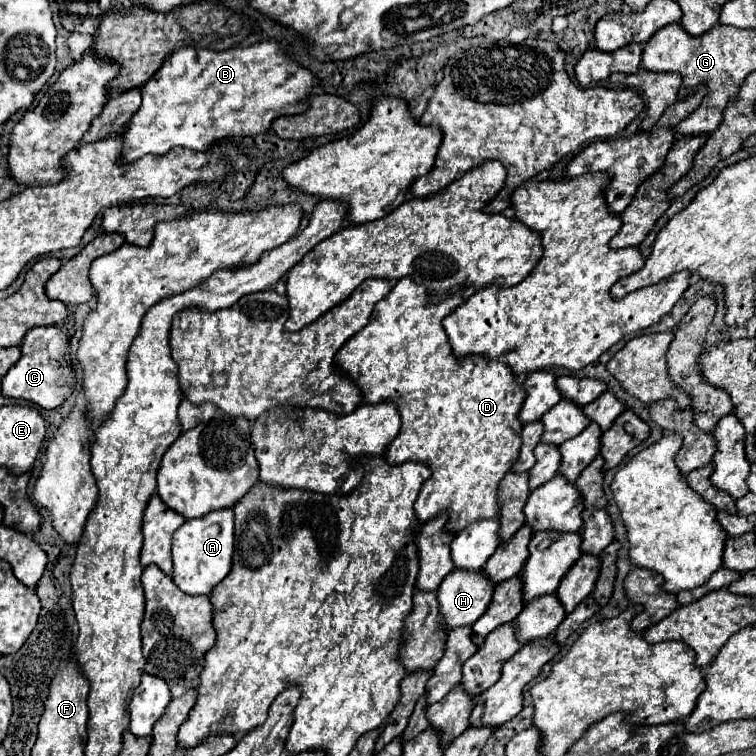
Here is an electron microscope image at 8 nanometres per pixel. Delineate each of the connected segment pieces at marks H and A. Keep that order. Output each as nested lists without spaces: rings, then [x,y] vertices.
[[[451,571],[437,589],[439,613],[443,629],[449,633],[457,627],[469,627],[489,607],[493,585],[477,573],[455,573]]]
[[[221,509],[199,519],[185,521],[173,537],[173,581],[189,595],[209,595],[213,587],[227,577],[233,561],[235,521],[233,509]]]

